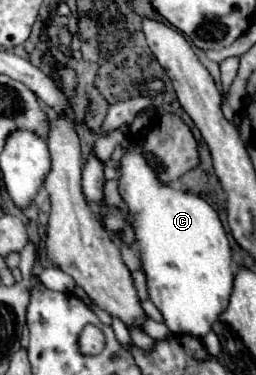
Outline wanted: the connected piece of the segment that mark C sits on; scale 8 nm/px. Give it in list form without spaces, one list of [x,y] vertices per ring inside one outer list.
[[[130,142],[128,152],[122,156],[120,194],[128,204],[128,220],[132,222],[132,230],[136,236],[134,246],[138,246],[138,252],[142,256],[142,270],[148,278],[150,300],[162,312],[166,326],[174,334],[190,334],[194,338],[204,338],[212,330],[212,324],[218,320],[218,314],[226,310],[234,284],[232,250],[216,210],[196,194],[160,184],[152,166],[146,164],[146,154],[142,152],[142,146],[138,142]]]

